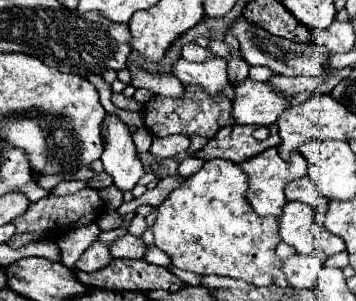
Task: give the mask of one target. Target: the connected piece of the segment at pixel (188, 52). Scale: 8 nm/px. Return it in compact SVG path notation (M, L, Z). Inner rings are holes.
M190 43L182 49L182 57L188 59L188 61L208 61L208 59L214 57L214 53L210 49L204 49L204 47L196 45L196 43Z

